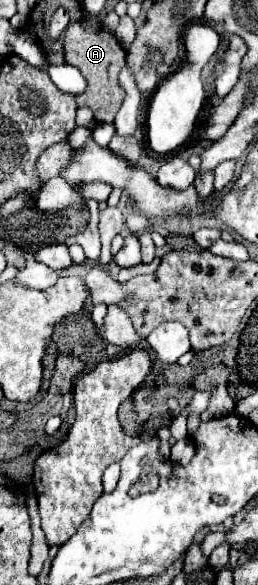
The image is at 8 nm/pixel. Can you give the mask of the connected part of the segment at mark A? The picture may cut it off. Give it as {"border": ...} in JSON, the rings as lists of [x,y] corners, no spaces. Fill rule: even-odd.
{"border":[[[74,22],[64,32],[64,60],[66,64],[76,66],[88,82],[86,90],[76,94],[76,104],[90,106],[96,122],[112,122],[124,100],[124,90],[118,86],[118,72],[126,60],[126,52],[118,44],[116,36],[108,30],[90,32],[82,26],[82,22]]]}

